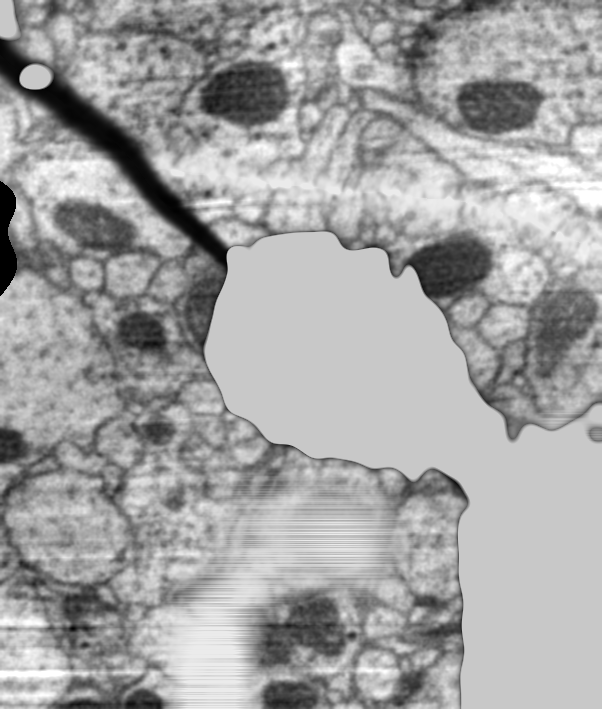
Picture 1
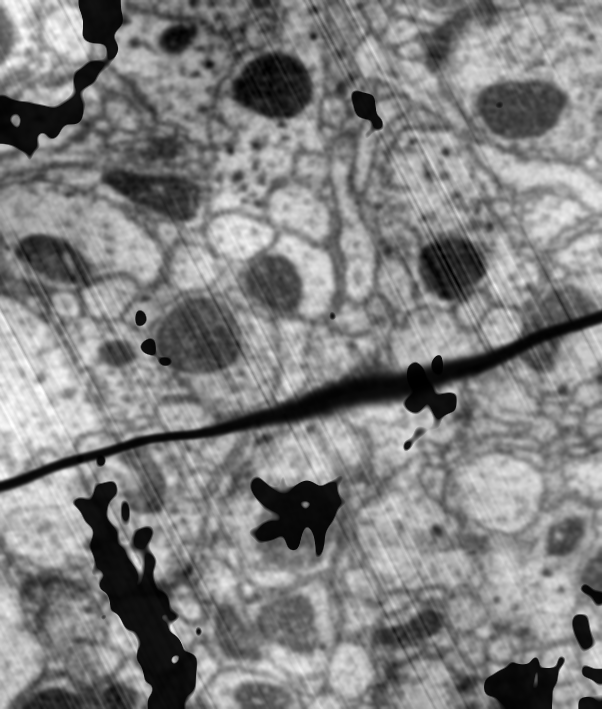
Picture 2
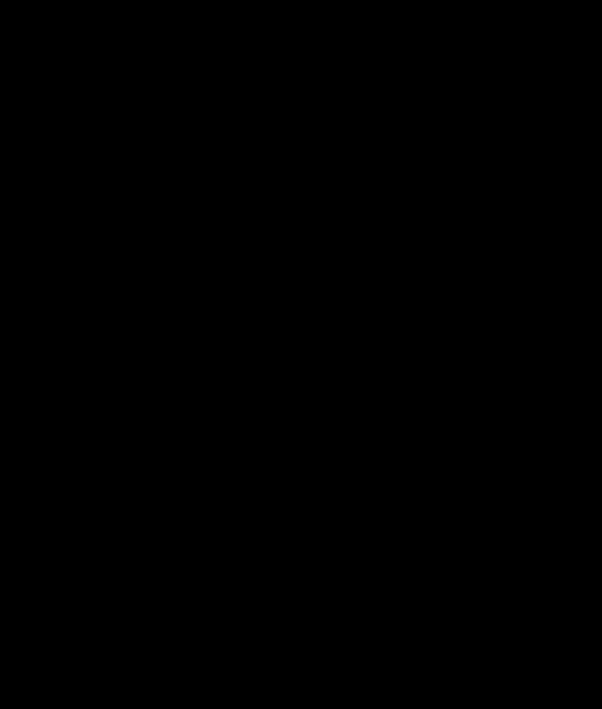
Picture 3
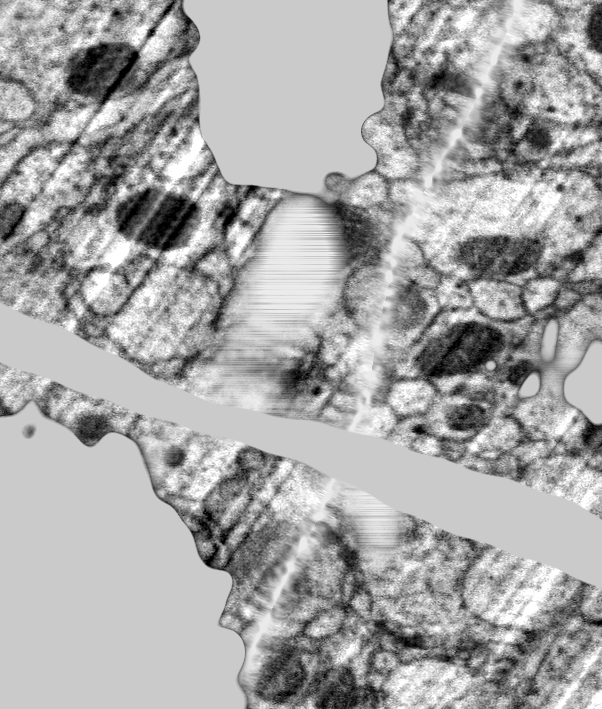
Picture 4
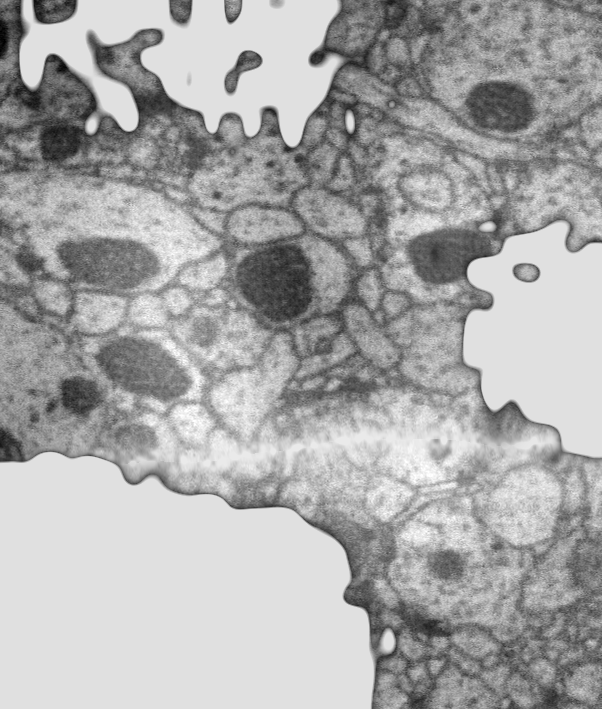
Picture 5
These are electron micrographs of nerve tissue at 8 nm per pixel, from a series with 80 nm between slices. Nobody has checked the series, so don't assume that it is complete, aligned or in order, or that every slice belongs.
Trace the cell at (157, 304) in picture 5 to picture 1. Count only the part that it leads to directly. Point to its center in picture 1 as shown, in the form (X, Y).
(167, 284)

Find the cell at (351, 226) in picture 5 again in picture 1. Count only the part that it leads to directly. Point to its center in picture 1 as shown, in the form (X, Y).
(290, 215)

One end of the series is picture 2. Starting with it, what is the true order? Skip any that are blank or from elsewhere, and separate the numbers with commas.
2, 1, 4, 5

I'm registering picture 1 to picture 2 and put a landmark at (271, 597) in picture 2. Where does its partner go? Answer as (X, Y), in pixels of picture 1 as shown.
(294, 595)

